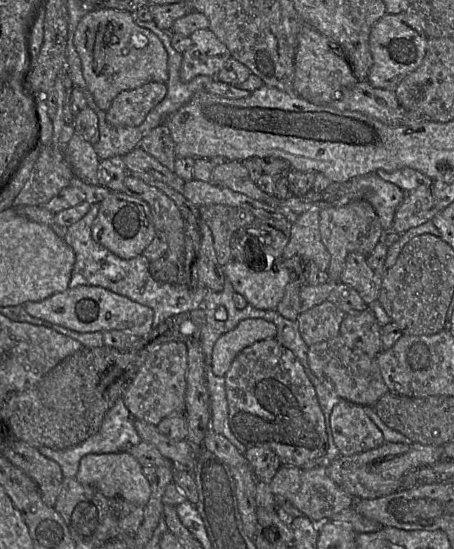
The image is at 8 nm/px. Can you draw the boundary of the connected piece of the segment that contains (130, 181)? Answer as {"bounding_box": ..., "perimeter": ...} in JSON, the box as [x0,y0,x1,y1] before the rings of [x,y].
{"bounding_box":[123,173,185,269],"perimeter":[[[129,173],[124,179],[123,192],[149,205],[156,231],[163,232],[167,238],[165,256],[181,269],[185,249],[185,220],[174,201],[156,187]]]}

